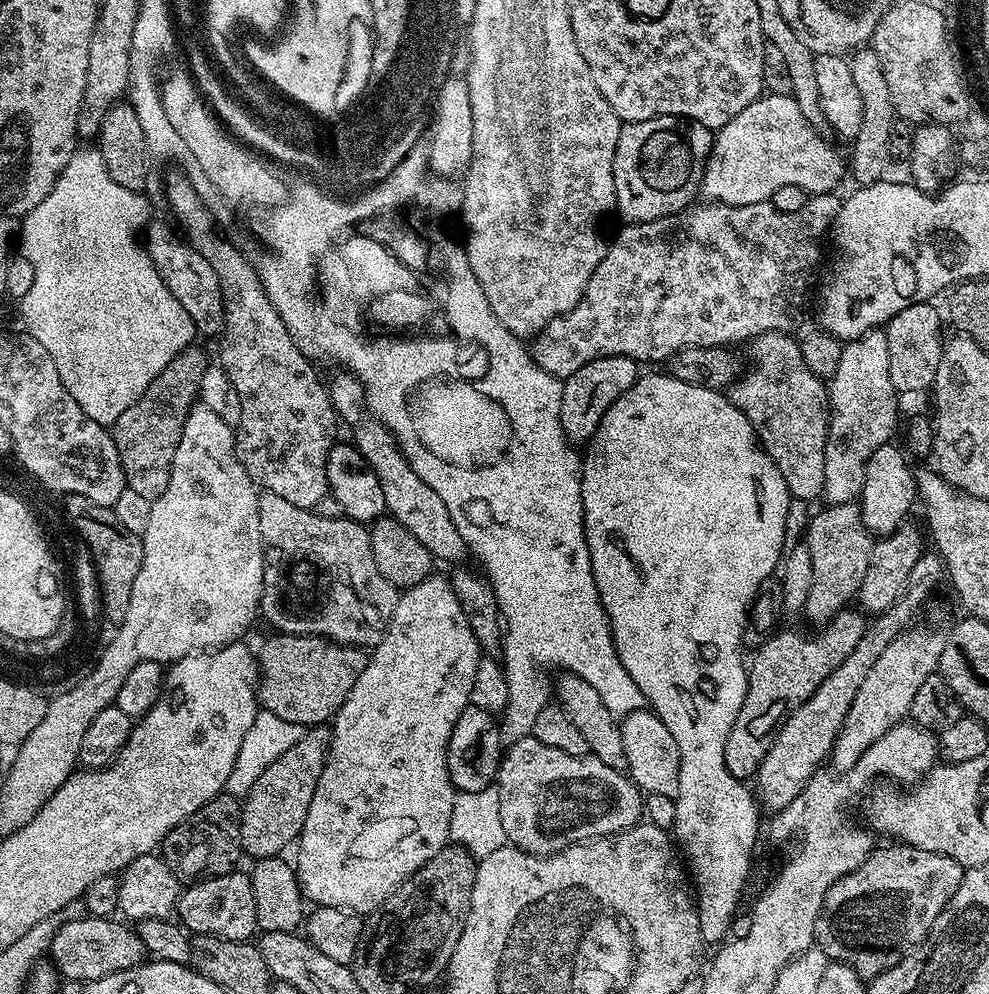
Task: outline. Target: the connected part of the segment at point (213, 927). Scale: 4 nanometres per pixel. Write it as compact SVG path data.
M233 870L221 876L210 876L197 879L183 889L178 901L178 920L189 933L198 936L217 936L223 940L247 941L251 932L257 931L256 915L254 914L254 890L252 889L252 877Z

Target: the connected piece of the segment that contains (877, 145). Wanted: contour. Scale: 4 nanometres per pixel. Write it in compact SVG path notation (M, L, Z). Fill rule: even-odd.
M865 46L851 53L848 65L850 74L854 74L854 82L858 85L858 94L862 97L862 130L858 130L856 139L850 144L850 176L853 176L855 185L864 187L876 184L887 173L884 171L888 168L888 155L892 152L892 123L897 123L898 117L890 102L886 74L882 74L882 66L871 47Z

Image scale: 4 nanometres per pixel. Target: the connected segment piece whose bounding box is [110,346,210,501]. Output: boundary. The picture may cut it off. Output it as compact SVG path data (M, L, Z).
M197 346L183 348L178 355L150 382L150 386L111 425L112 437L118 446L118 458L122 458L124 482L134 494L142 494L147 500L157 500L170 482L170 470L174 466L174 450L182 438L182 428L188 411L197 403L202 376L210 367L210 360Z

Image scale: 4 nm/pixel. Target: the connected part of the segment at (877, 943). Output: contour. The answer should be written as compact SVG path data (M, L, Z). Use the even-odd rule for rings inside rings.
M888 842L885 844L888 844L885 848L880 848L880 846L873 847L872 853L867 856L860 866L850 870L850 874L838 878L838 882L834 882L830 886L830 890L824 898L824 905L820 910L820 917L816 919L815 947L819 948L828 957L829 961L850 965L862 978L877 976L888 968L894 967L900 960L900 957L905 955L906 950L919 944L927 936L930 926L934 926L938 914L942 914L942 910L950 902L950 898L954 898L958 886L962 886L962 878L966 871L962 865L954 862L954 858L946 858L946 854L934 854L934 850L918 850L918 846L910 846L909 844L901 844L899 842Z

